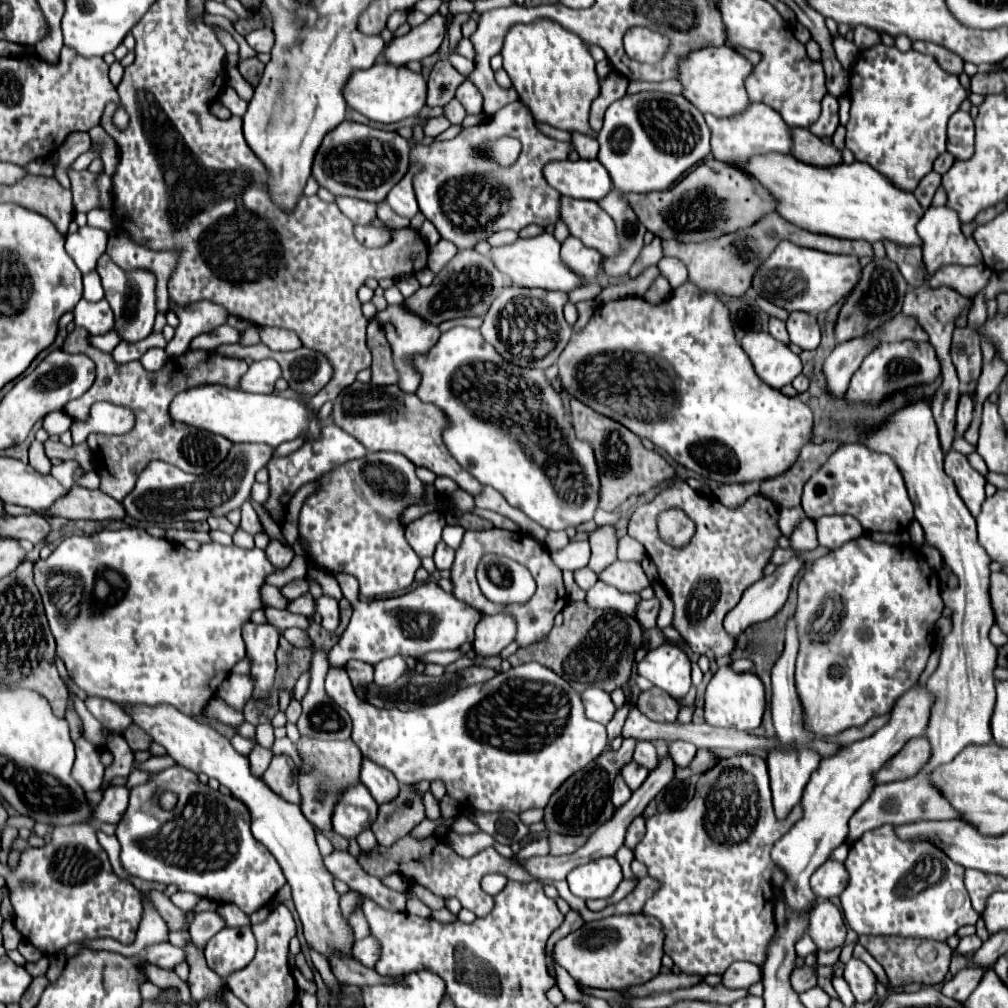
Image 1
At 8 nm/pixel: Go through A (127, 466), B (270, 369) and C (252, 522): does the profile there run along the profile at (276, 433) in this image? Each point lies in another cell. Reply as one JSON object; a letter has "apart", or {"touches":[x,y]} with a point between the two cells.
{"A":{"touches":[193,425]},"B":{"touches":[252,392]},"C":"apart"}

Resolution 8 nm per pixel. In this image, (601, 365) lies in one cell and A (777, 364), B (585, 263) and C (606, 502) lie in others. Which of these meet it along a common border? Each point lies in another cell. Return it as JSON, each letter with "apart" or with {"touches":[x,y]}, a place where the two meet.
{"A":{"touches":[754,369]},"B":"apart","C":{"touches":[607,416]}}

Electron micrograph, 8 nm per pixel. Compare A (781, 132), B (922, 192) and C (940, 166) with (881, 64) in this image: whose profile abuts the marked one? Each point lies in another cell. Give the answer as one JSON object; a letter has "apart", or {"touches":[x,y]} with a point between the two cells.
{"A":"apart","B":{"touches":[920,181]},"C":{"touches":[937,157]}}

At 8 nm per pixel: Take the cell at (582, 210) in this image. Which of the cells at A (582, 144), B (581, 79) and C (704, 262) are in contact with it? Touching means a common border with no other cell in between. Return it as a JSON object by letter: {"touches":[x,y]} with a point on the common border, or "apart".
{"A":"apart","B":"apart","C":"apart"}

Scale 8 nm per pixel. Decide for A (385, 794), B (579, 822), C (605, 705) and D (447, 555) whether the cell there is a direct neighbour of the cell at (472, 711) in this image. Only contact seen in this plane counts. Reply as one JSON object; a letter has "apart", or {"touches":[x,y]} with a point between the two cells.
{"A":{"touches":[385,769]},"B":{"touches":[572,775]},"C":{"touches":[585,712]},"D":"apart"}

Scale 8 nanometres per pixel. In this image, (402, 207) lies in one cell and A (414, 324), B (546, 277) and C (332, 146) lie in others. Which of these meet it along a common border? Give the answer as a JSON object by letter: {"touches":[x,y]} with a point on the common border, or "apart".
{"A":"apart","B":"apart","C":{"touches":[397,182]}}

